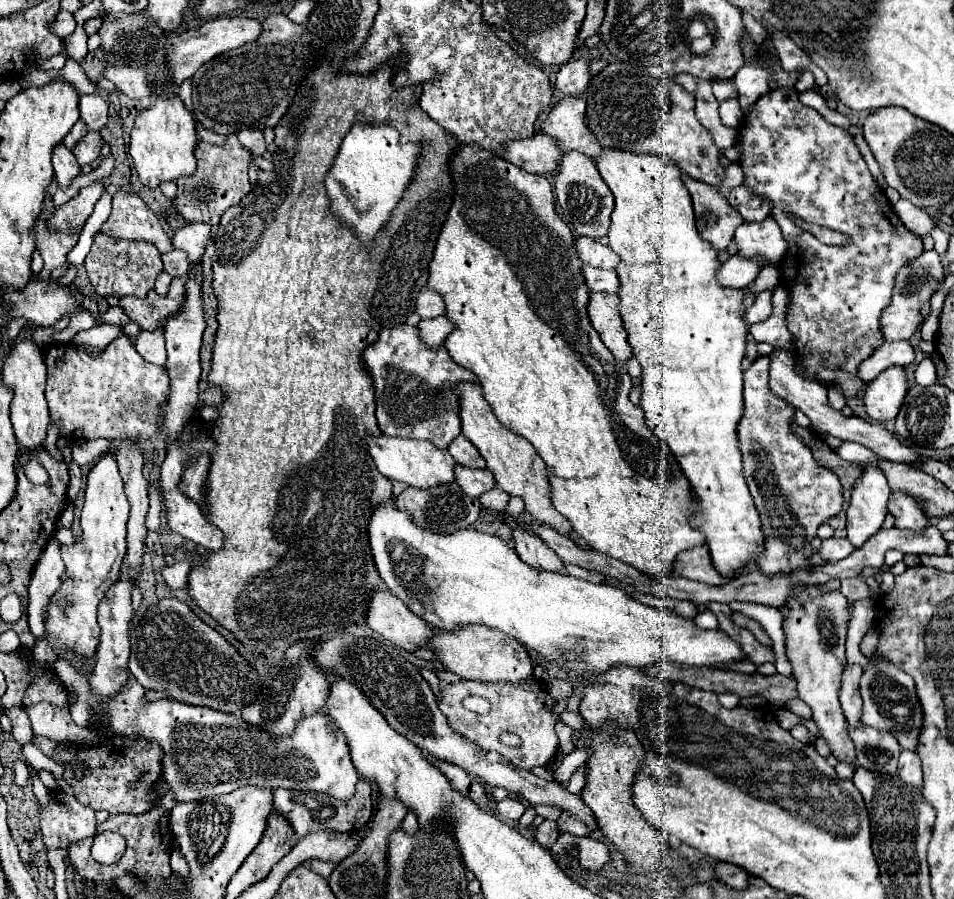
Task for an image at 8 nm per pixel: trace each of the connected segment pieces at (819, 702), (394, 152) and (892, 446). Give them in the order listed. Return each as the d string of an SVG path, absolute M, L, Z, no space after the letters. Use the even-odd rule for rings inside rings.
M806 586L790 600L786 600L788 616L782 622L782 630L786 636L786 656L792 664L794 678L798 682L798 696L804 700L812 712L814 722L818 724L822 738L830 744L832 754L840 762L854 762L854 746L848 736L848 722L842 714L838 692L840 692L840 680L842 670L846 664L844 656L844 642L850 622L850 608L848 608L846 596L842 596L838 590L832 592L820 592L820 586Z
M356 124L346 134L340 152L326 176L326 190L332 200L332 212L342 224L350 226L364 244L370 246L370 240L376 236L382 224L386 224L390 212L396 208L414 176L418 154L418 144L398 144L398 130L392 126Z
M776 350L770 356L770 390L784 398L786 402L790 402L792 406L796 406L798 410L802 410L810 420L812 420L812 428L818 430L820 434L832 434L836 438L848 440L848 442L858 442L864 444L866 448L870 448L872 452L876 452L882 460L890 460L890 462L898 462L898 464L918 464L922 460L922 456L918 452L914 452L912 448L904 446L892 432L888 432L886 428L878 426L878 424L868 424L866 420L858 418L858 416L844 416L840 410L834 410L828 402L826 396L826 386L820 380L814 380L810 376L802 376L796 368L794 368L794 350Z

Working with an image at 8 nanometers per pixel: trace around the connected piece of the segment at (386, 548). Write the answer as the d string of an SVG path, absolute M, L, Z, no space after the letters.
M378 506L370 518L368 524L368 542L370 542L370 552L376 564L376 570L380 574L380 578L384 580L384 584L388 586L388 590L398 596L414 614L418 614L422 620L426 620L430 626L434 628L444 628L444 630L454 630L460 624L486 624L490 628L498 628L502 632L506 632L508 636L516 638L520 644L524 644L526 648L534 648L538 654L542 654L548 662L556 662L560 666L566 666L568 670L578 672L582 678L586 678L586 672L606 672L610 666L636 666L636 668L646 668L650 664L656 662L680 662L680 664L692 664L692 666L718 666L718 664L730 664L730 662L740 662L746 660L746 654L742 652L740 644L736 640L732 640L726 632L722 630L704 630L698 628L694 624L694 620L686 620L682 616L678 616L676 612L668 610L668 608L654 608L654 606L646 606L638 600L634 600L630 594L626 594L622 588L614 588L608 584L592 584L586 580L578 580L572 576L564 576L564 574L554 574L554 572L536 572L534 568L526 566L518 554L506 544L502 542L498 536L494 534L484 534L478 532L476 528L468 528L468 530L458 530L454 534L434 534L426 528L418 528L414 524L414 520L408 516L408 512L398 510L396 506Z

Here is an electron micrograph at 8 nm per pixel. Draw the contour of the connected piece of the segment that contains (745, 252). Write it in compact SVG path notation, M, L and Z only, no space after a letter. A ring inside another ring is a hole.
M772 216L758 224L742 224L734 236L738 244L738 252L746 258L752 258L756 252L762 254L772 264L780 262L786 254L786 240Z

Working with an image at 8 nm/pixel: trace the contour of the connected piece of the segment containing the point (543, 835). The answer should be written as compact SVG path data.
M544 820L544 822L536 828L536 834L534 834L536 842L542 844L544 848L552 848L552 844L556 842L558 836L560 836L560 832L558 832L558 826L556 826L554 820Z

